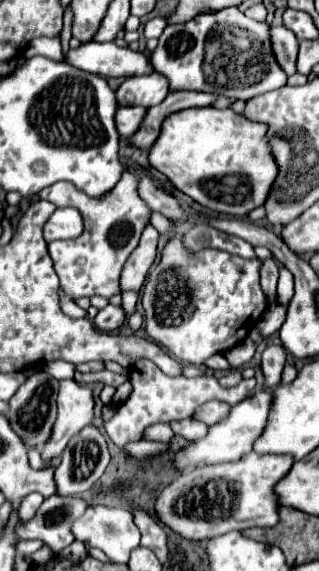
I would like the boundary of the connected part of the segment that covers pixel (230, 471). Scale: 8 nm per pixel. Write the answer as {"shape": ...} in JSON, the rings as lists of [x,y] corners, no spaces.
{"shape":[[[249,453],[235,463],[197,467],[193,471],[183,473],[171,485],[167,485],[163,489],[163,493],[157,497],[155,509],[157,509],[159,519],[167,527],[171,527],[173,531],[177,531],[179,535],[183,535],[187,539],[211,539],[221,533],[243,531],[249,527],[273,527],[273,525],[277,525],[277,519],[279,519],[277,517],[277,513],[279,513],[277,493],[273,493],[273,485],[277,485],[277,481],[281,481],[281,477],[285,477],[285,473],[289,473],[291,467],[293,467],[293,457],[285,457],[285,455],[261,457],[257,453]]]}

